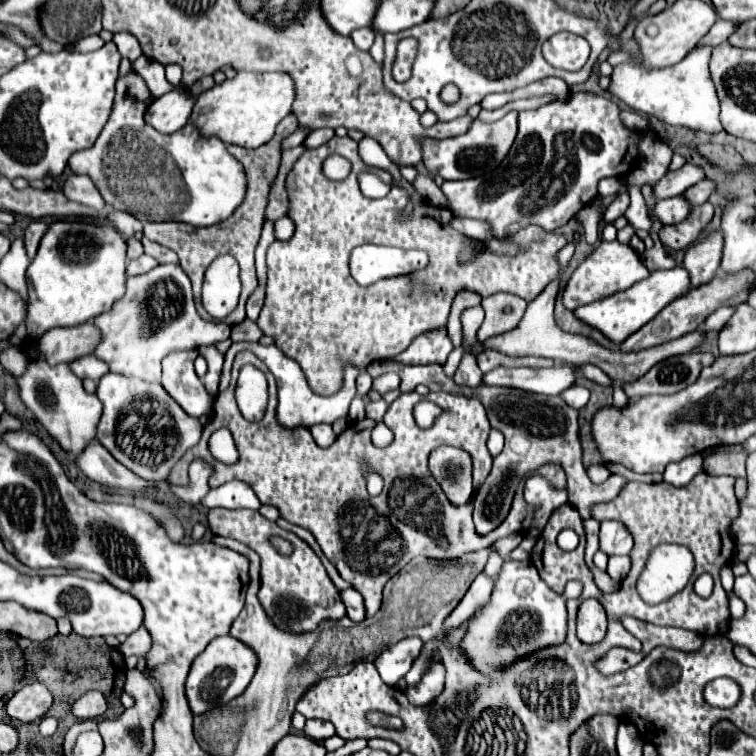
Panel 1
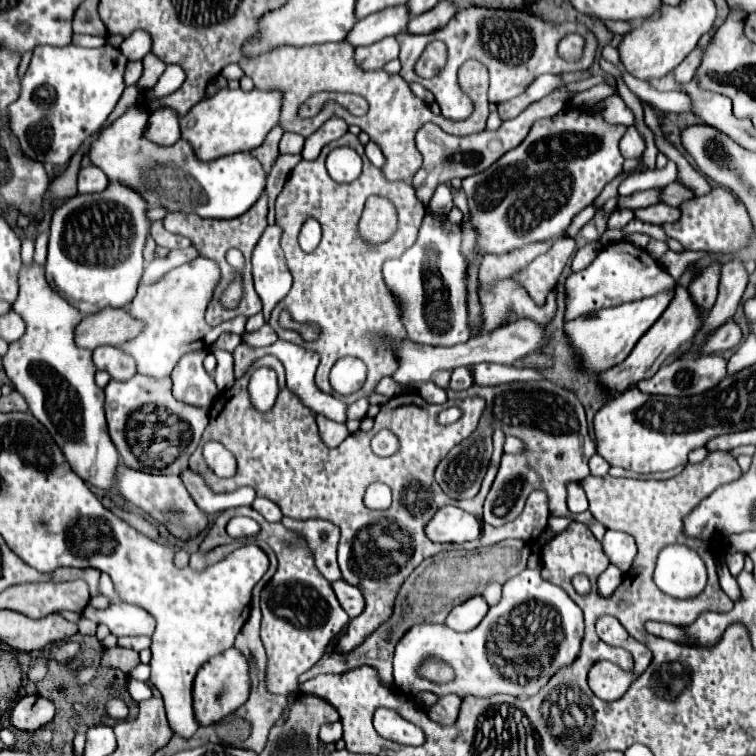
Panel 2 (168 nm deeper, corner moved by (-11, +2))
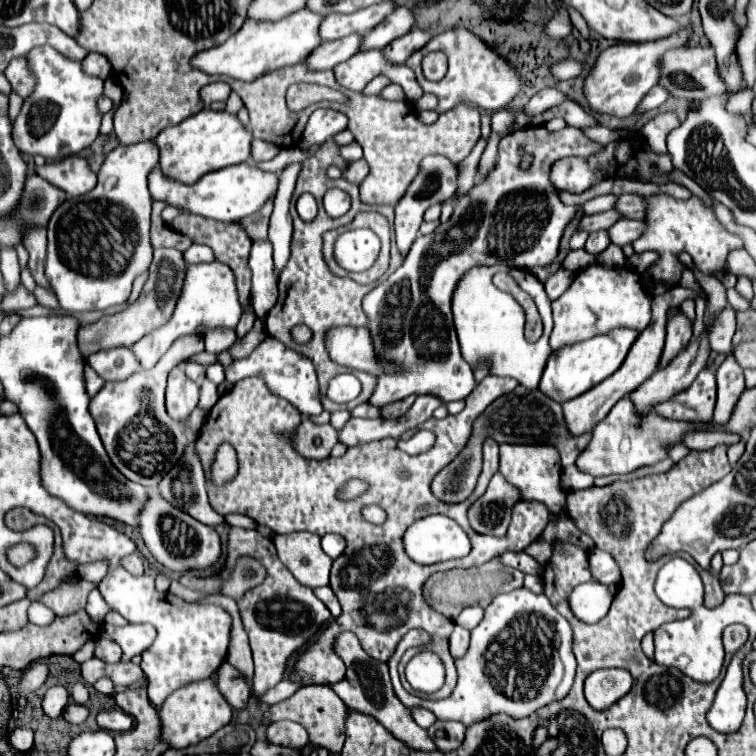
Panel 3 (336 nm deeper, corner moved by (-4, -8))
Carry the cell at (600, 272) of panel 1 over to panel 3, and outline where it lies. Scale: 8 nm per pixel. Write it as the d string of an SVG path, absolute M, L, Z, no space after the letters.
M592 264L576 272L570 288L552 302L554 330L550 334L552 350L584 342L588 338L606 334L614 328L632 328L642 332L650 322L650 294L642 288L640 278L630 268L604 268Z

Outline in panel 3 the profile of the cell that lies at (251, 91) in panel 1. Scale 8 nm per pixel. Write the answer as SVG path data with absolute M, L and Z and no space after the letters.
M208 108L200 110L198 114L186 118L176 126L164 128L154 138L154 144L160 150L160 170L164 172L164 176L184 184L194 184L208 172L246 162L250 158L250 142L252 134L240 124L238 116L228 114L226 110L214 112Z

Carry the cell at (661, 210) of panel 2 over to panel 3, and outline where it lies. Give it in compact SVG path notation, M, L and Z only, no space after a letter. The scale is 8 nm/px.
M620 218L616 224L612 224L608 228L608 238L616 246L626 246L626 244L632 244L636 238L640 238L642 232L644 232L644 222L642 220Z

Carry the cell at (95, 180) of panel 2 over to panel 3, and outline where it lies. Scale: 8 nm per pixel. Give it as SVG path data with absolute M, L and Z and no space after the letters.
M68 156L64 160L36 166L36 174L50 184L62 188L68 196L82 196L96 186L96 174L92 172L90 164L80 156Z

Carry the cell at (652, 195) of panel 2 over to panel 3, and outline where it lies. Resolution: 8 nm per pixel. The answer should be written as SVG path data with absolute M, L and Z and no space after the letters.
M606 210L600 214L592 214L592 216L582 216L578 222L578 232L598 232L598 230L608 230L608 226L612 226L614 222L618 222L622 216L616 210Z

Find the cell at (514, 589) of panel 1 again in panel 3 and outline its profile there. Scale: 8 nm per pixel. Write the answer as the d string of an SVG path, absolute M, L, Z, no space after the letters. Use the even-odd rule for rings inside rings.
M518 588L508 594L498 594L484 612L482 622L472 630L472 640L468 654L456 660L458 668L458 684L450 698L432 702L408 694L398 674L398 662L406 648L420 646L422 632L410 630L396 652L388 660L389 674L392 676L392 686L400 702L408 708L426 708L438 720L456 720L464 726L472 726L490 718L494 714L508 714L512 718L526 718L534 714L538 708L562 700L574 682L576 672L576 658L572 654L572 628L568 620L550 604L544 594L532 594L528 588ZM534 642L534 646L532 646ZM494 660L500 660L494 662ZM504 662L512 664L510 668Z

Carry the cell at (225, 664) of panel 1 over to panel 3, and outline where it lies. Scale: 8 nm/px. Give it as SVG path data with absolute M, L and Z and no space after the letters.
M208 678L172 692L170 698L162 704L158 716L162 726L160 740L164 740L168 748L178 750L178 748L188 748L192 744L198 744L200 740L212 736L216 730L226 726L232 718L232 708L226 702L226 698L220 694L218 686Z

